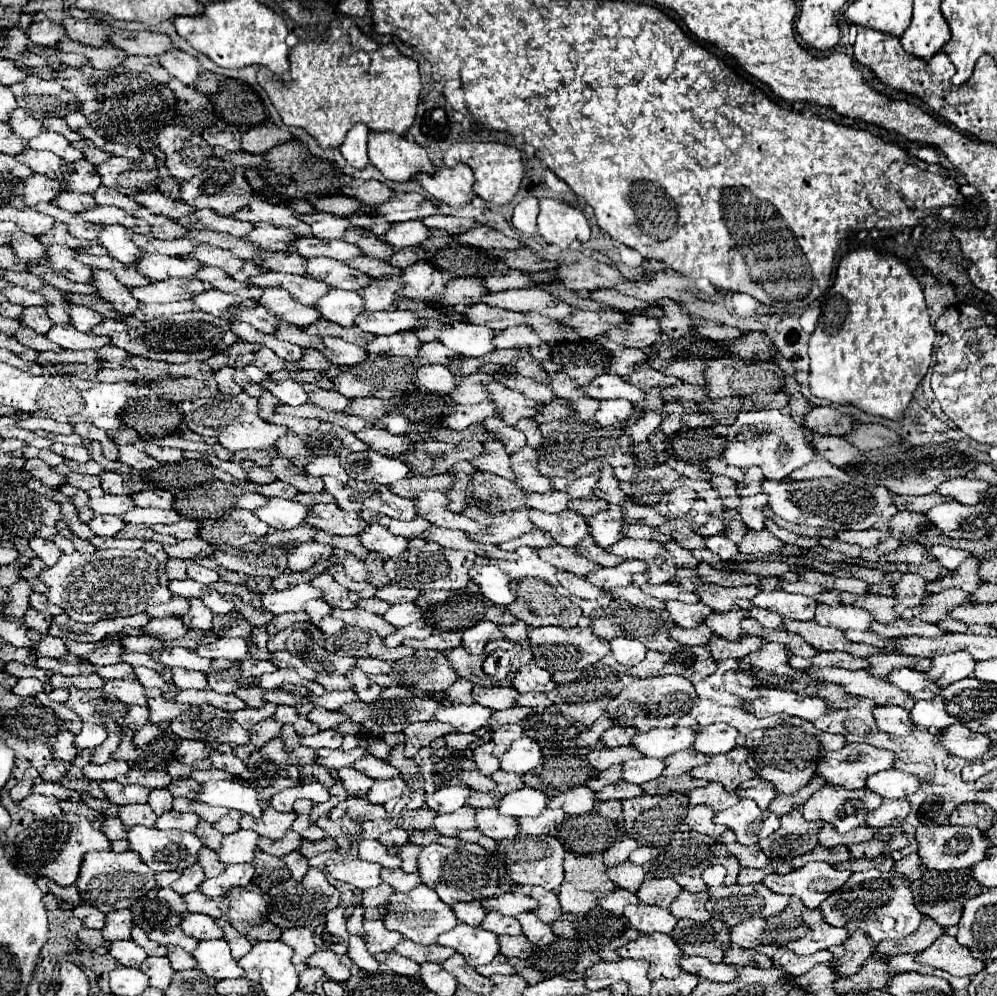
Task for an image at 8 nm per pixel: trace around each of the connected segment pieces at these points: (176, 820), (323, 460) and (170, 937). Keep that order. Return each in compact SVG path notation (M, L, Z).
M165 812L163 816L159 816L157 820L157 828L159 830L171 830L171 828L177 828L177 830L195 830L197 824L199 824L201 818L197 818L197 814L181 814L181 812Z
M319 456L311 464L307 464L305 470L309 474L315 474L315 476L335 476L341 482L347 482L349 480L345 468L341 466L339 458L335 458L335 456Z
M171 928L167 932L153 930L153 932L149 932L149 938L155 940L155 942L159 942L159 944L165 944L165 946L171 946L171 944L173 946L181 946L187 952L193 952L197 948L197 942L199 942L195 938L189 938L181 928Z

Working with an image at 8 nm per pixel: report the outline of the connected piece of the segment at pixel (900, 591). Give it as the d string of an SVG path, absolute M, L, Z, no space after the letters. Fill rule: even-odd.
M907 572L897 584L895 584L895 596L897 596L897 614L901 614L905 608L915 608L925 602L929 596L927 592L929 580L925 580L919 574Z

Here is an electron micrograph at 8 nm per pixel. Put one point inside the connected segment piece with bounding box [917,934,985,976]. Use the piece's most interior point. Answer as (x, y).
(947, 953)

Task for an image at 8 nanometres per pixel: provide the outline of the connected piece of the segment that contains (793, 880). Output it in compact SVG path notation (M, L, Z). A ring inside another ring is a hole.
M809 862L789 874L769 874L763 884L777 894L799 896L809 908L819 908L829 894L837 892L849 880L849 876L851 872L837 870L827 862Z

